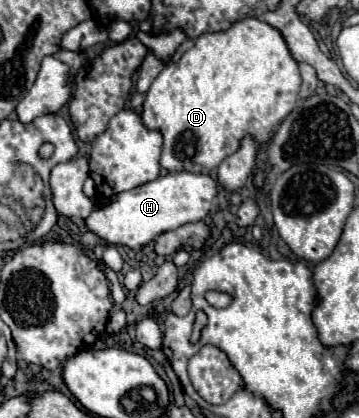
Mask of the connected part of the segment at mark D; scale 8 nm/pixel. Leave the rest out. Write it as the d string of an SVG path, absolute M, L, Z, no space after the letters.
M243 18L219 34L203 34L179 62L169 64L147 90L141 120L147 130L163 134L161 168L167 172L209 172L239 148L243 136L251 134L259 144L269 142L273 130L295 108L301 86L299 66L291 58L283 36L259 18Z

